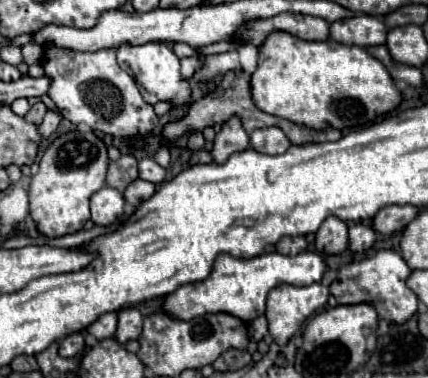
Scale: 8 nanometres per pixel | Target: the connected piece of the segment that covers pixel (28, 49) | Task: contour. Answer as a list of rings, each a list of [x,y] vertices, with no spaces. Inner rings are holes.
[[[29,42],[29,44],[25,44],[23,48],[23,60],[25,60],[25,64],[39,64],[41,62],[41,58],[43,58],[43,48],[39,46],[39,44],[35,44],[35,42]]]

